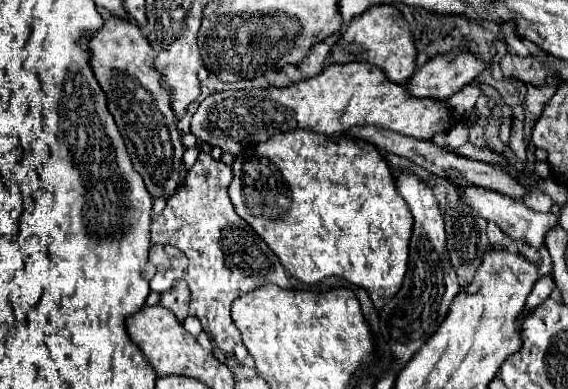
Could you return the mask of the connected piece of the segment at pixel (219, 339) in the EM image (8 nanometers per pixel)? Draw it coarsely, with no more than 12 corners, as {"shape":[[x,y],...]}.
{"shape":[[201,152],[153,216],[151,245],[189,258],[189,316],[229,354],[233,300],[285,268],[227,196]]}

